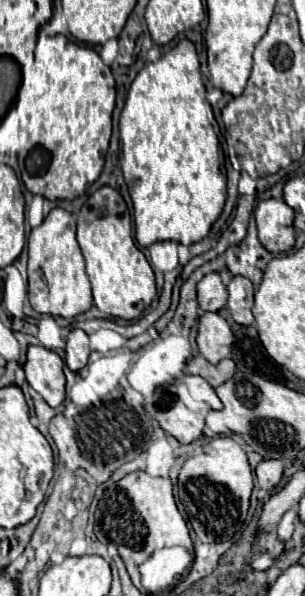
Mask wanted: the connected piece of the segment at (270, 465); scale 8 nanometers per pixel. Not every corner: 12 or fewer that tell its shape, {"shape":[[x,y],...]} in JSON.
{"shape":[[264,458],[256,466],[258,486],[272,490],[280,482],[284,464]]}

